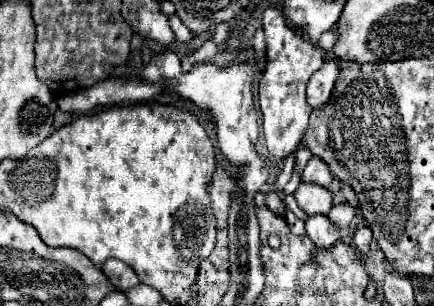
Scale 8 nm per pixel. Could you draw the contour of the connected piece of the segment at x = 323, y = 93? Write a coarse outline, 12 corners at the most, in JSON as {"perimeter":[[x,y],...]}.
{"perimeter":[[330,59],[310,77],[306,93],[312,107],[330,99],[340,61]]}

